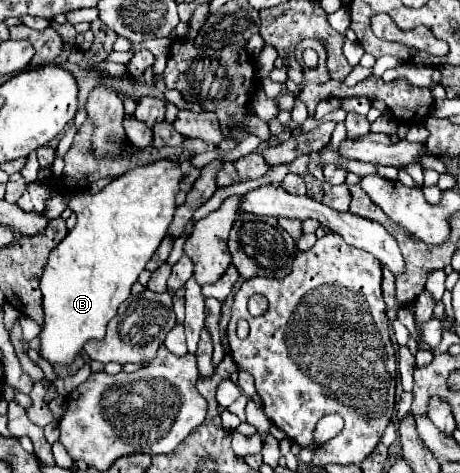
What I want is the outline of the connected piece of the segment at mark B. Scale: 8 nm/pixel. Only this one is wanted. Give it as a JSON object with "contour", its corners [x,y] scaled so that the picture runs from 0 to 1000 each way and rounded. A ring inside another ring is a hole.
{"contour":[[[346,336],[328,349],[293,353],[250,374],[215,408],[172,408],[146,421],[146,438],[167,455],[167,476],[150,497],[111,531],[89,586],[93,615],[93,658],[98,691],[85,704],[89,742],[85,751],[111,772],[137,767],[150,772],[172,742],[180,742],[185,721],[228,712],[237,674],[254,662],[259,645],[280,628],[285,603],[298,594],[302,577],[315,569],[320,552],[341,531],[346,514],[363,497],[363,484],[376,467],[385,442],[380,412],[389,408],[389,387],[398,378],[385,336]]]}

